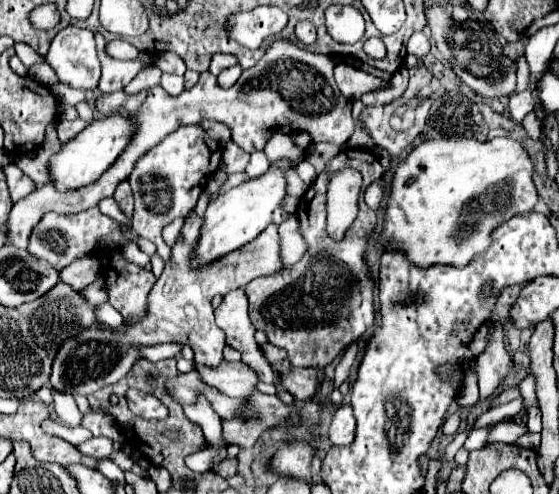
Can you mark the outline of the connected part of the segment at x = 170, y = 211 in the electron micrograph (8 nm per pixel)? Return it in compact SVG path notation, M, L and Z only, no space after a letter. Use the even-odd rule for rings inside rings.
M199 126L177 128L177 132L165 136L161 144L137 160L129 176L135 196L133 230L157 246L157 253L164 263L170 258L171 248L163 244L161 230L177 216L187 216L193 210L201 192L205 190L205 178L217 170L217 166L211 166L211 152L217 148L217 142L209 140Z

